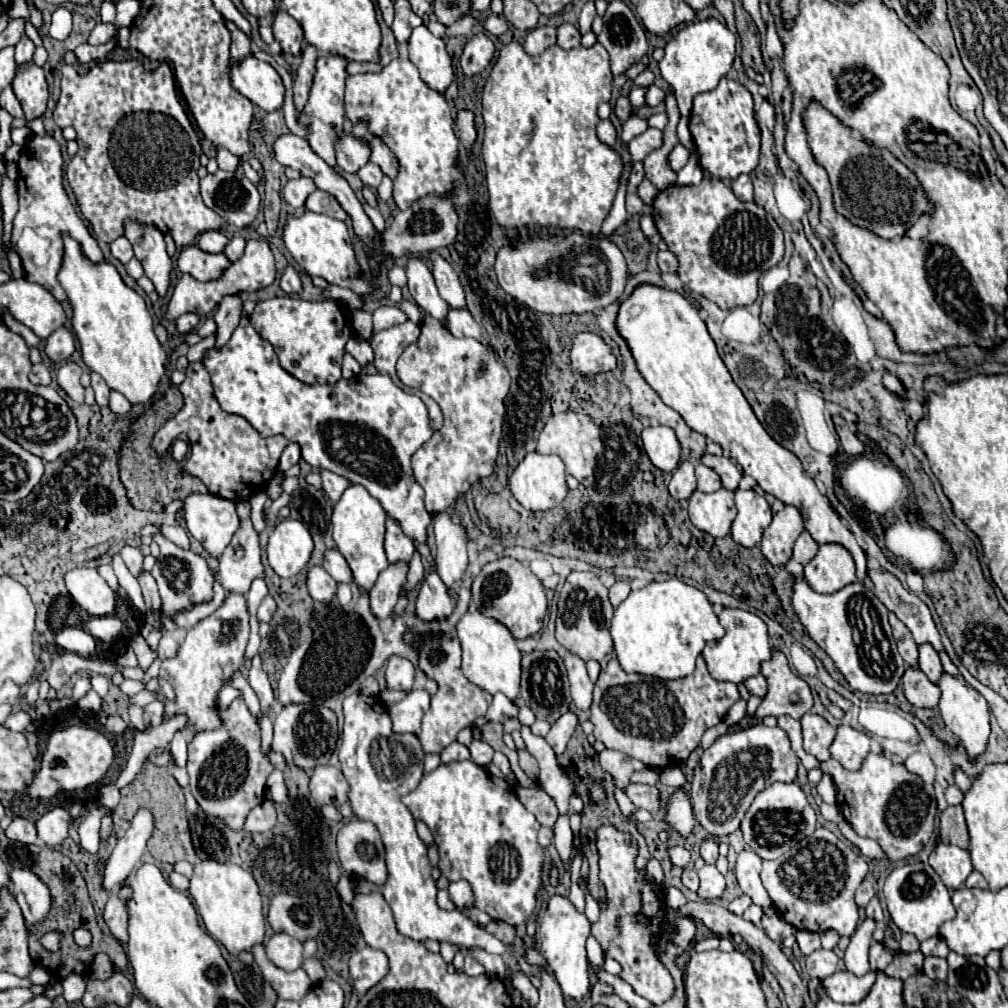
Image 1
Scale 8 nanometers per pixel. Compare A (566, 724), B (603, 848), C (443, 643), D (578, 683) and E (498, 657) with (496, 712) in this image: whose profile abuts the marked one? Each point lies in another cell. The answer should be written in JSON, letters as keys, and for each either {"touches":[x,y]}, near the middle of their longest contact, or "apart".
{"A":"apart","B":"apart","C":{"touches":[488,706]},"D":"apart","E":{"touches":[503,693]}}

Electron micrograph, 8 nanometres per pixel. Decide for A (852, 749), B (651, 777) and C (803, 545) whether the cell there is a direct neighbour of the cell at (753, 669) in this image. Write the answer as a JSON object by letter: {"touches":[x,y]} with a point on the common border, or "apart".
{"A":"apart","B":"apart","C":"apart"}

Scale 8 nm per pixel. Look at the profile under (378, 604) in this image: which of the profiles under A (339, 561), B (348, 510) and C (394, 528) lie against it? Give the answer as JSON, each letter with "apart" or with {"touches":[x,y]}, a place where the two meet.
{"A":"apart","B":{"touches":[377,578]},"C":{"touches":[399,560]}}

